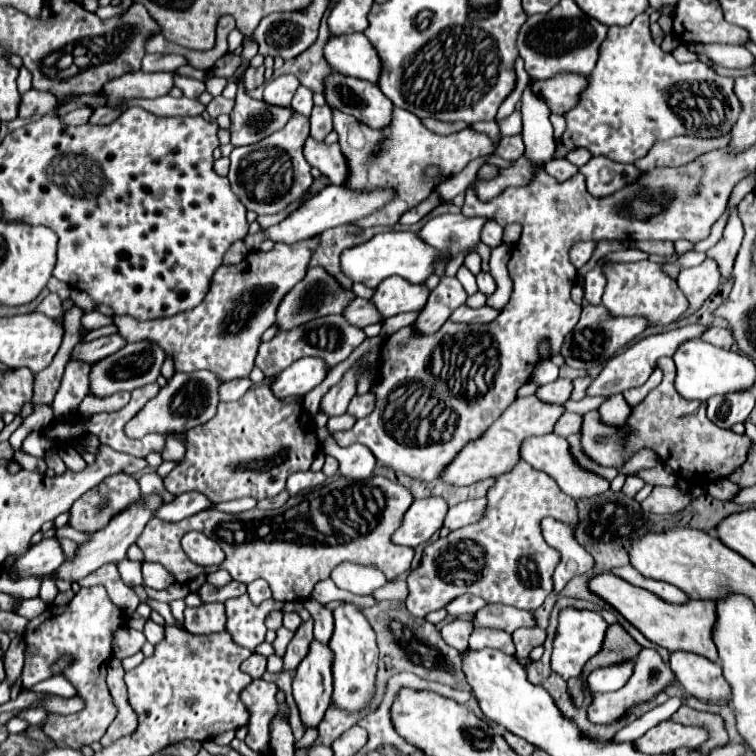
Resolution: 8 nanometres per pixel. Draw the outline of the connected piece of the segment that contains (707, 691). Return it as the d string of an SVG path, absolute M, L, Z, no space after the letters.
M673 651L669 655L669 665L675 671L679 683L687 693L699 699L729 699L731 689L723 677L721 665L713 663L701 655Z

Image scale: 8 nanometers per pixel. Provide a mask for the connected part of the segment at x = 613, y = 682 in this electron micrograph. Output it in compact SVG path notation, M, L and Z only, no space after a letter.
M625 661L625 663L619 663L619 665L613 665L613 667L601 667L601 669L595 669L587 681L589 681L589 687L593 691L599 691L599 693L607 693L607 691L619 691L627 681L629 677L633 675L633 661Z

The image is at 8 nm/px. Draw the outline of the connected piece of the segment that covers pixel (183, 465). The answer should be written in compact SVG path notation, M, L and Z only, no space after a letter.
M255 387L239 401L221 403L215 419L185 431L183 439L185 457L163 479L165 491L181 495L193 489L205 493L213 503L279 495L287 477L295 471L307 471L321 447L303 401L281 403L273 399L269 387Z

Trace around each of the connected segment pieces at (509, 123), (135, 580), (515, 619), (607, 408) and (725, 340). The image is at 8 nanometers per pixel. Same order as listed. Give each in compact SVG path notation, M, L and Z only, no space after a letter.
M515 111L515 113L509 115L507 119L497 121L497 125L499 125L499 135L501 135L501 137L517 135L517 133L521 133L521 113Z
M123 559L123 561L117 563L117 567L119 567L119 575L121 575L123 583L127 583L127 587L131 587L131 589L135 589L135 587L145 587L143 577L141 577L141 563Z
M485 605L481 611L475 613L473 625L503 629L507 633L513 633L519 627L535 627L537 621L531 611L521 611L517 607L507 607L507 605Z
M621 395L609 397L599 407L599 419L611 427L627 427L629 415L631 415L631 407L625 403L625 399Z
M711 327L705 331L705 335L701 335L703 341L715 345L715 347L721 347L721 349L731 349L731 345L735 343L733 335L729 329L717 329L717 327Z

